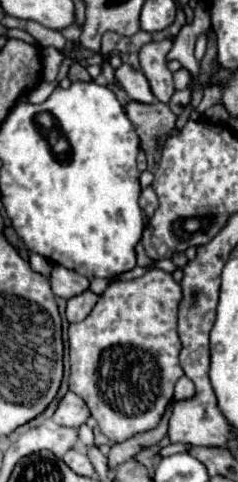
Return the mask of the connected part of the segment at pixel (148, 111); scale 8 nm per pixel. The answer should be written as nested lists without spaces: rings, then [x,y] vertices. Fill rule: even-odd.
[[[129,100],[125,106],[125,112],[129,120],[133,122],[139,138],[141,138],[141,148],[147,154],[147,164],[149,170],[153,170],[153,158],[157,152],[157,142],[175,130],[175,120],[177,116],[171,112],[169,104],[163,102],[153,102],[153,104],[141,104]]]

